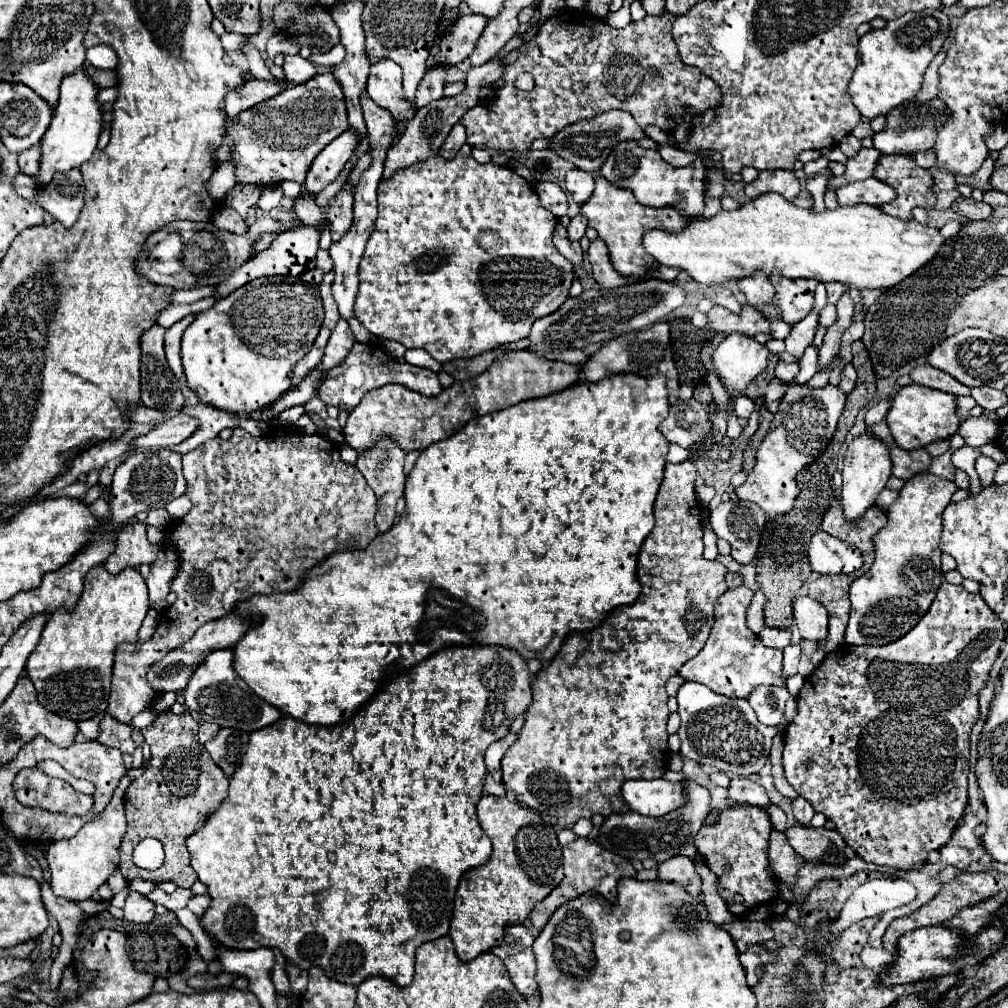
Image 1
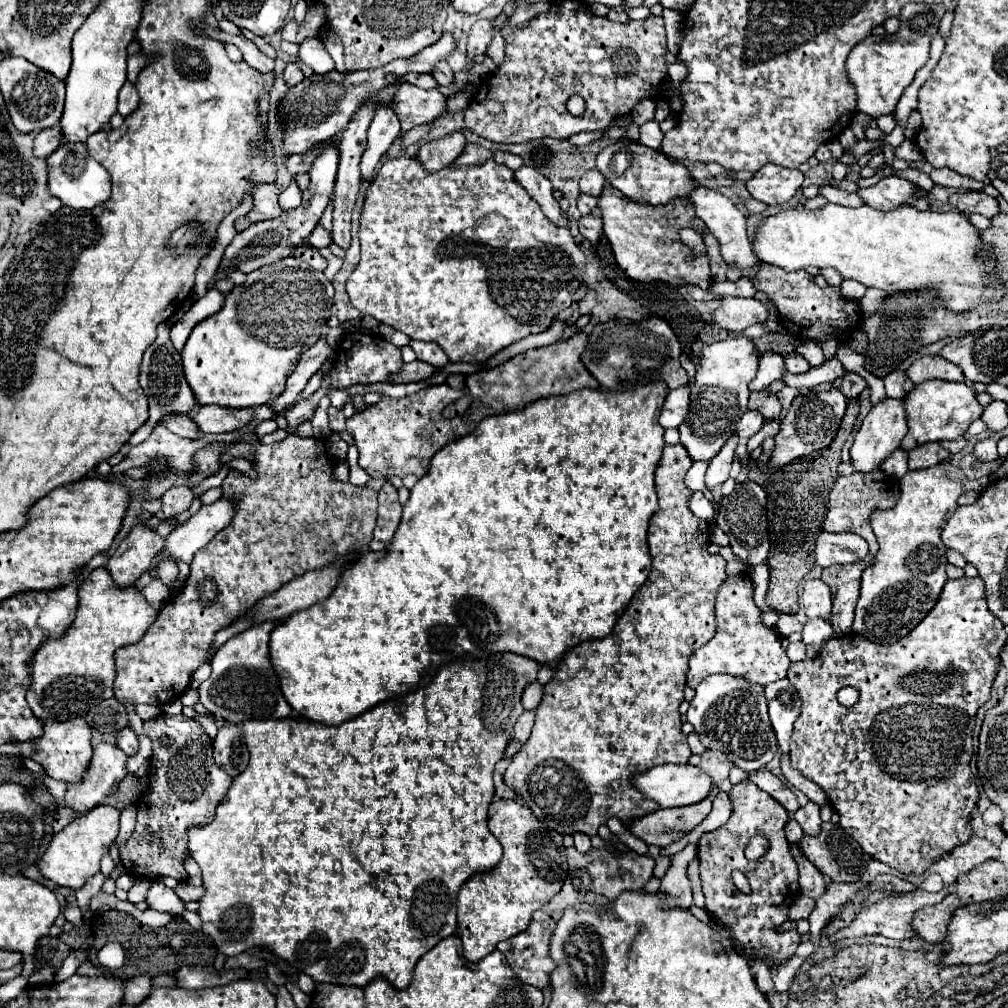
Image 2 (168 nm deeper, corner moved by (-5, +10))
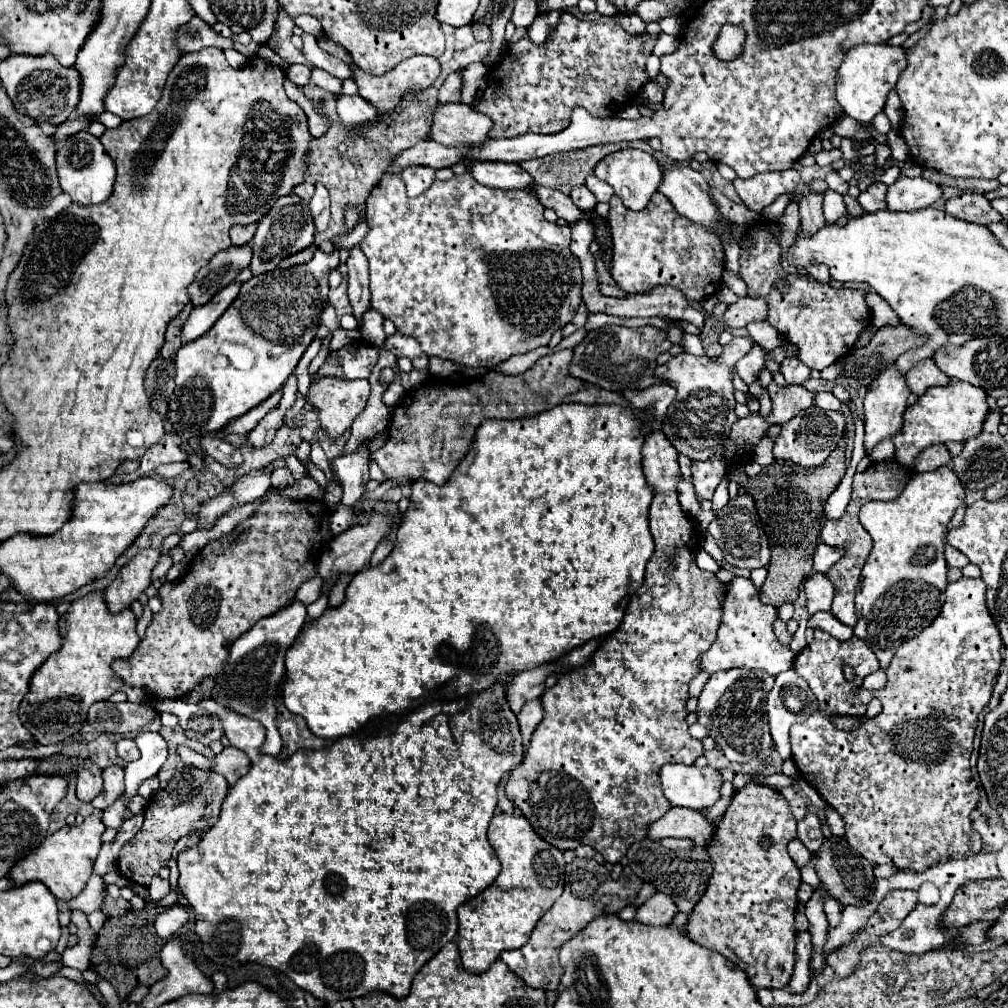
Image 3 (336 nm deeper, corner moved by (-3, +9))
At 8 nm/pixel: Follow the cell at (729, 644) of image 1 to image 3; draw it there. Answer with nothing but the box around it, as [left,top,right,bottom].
[701,577,795,675]

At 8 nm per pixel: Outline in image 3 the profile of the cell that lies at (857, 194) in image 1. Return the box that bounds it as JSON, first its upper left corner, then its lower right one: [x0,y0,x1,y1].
[887,177,941,211]

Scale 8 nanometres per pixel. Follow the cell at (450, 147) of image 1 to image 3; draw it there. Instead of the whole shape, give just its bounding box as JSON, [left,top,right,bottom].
[401,165,435,197]

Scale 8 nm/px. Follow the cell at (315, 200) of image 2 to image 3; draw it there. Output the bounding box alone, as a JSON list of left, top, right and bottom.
[189,245,253,305]

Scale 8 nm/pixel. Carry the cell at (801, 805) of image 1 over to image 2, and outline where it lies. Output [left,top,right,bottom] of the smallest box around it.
[793,802,821,836]

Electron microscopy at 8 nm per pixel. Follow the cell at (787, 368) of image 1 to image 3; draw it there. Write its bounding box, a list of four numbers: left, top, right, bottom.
[781,357,809,385]

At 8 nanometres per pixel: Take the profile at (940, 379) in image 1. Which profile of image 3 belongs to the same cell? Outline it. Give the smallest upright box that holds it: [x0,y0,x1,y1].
[905,359,951,395]

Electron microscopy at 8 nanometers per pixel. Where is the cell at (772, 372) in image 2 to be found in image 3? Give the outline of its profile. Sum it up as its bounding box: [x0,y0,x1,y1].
[737,345,785,385]

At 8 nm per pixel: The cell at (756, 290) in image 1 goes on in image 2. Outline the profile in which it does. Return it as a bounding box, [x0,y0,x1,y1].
[689,184,759,272]

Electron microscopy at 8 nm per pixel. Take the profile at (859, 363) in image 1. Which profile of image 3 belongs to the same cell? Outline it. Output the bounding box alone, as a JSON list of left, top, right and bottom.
[737,435,847,607]

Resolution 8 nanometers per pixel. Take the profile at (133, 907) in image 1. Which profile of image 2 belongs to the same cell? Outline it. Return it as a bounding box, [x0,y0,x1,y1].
[147,880,185,916]

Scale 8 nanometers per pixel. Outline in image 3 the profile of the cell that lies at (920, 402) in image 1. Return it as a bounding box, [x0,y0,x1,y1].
[893,381,989,469]

